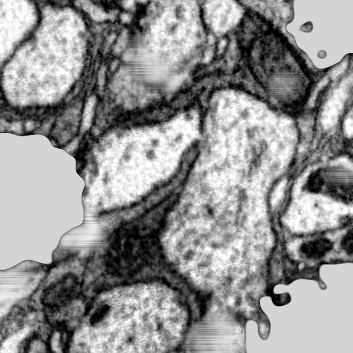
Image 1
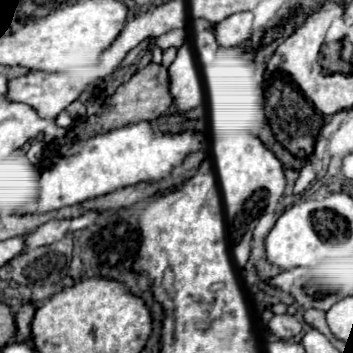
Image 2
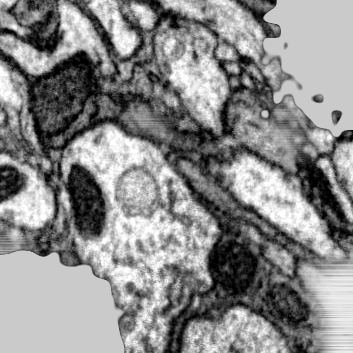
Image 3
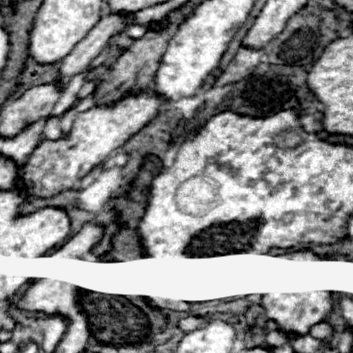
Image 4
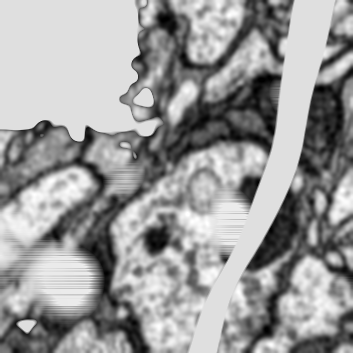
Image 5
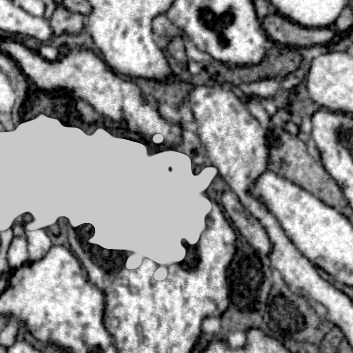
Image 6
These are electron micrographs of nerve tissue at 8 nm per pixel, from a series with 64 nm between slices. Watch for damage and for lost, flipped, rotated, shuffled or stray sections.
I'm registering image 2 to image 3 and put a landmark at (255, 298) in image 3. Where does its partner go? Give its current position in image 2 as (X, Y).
(80, 274)

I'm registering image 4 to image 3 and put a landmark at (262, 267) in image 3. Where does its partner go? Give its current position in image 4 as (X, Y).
(260, 72)

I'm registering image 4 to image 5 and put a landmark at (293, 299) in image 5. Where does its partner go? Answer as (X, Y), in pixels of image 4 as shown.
(304, 252)

